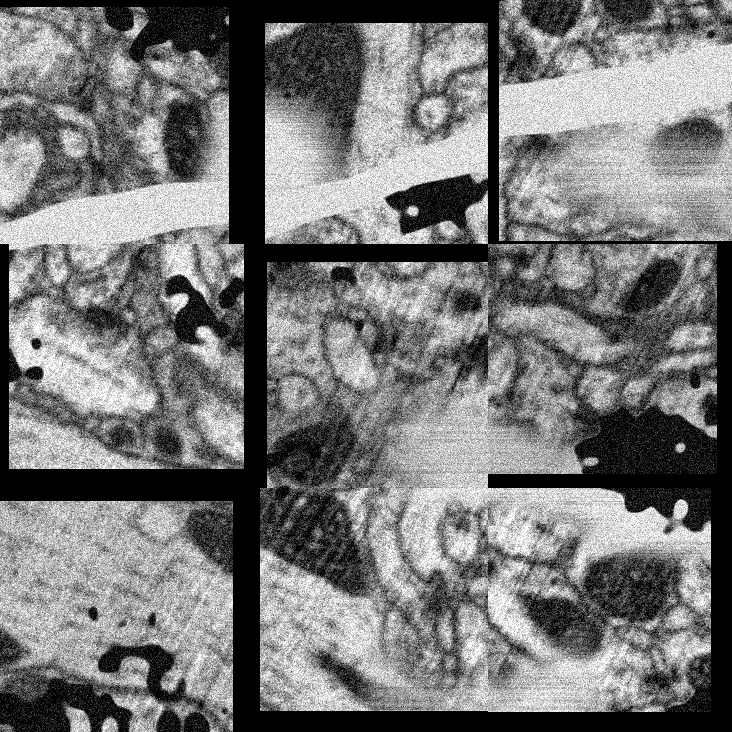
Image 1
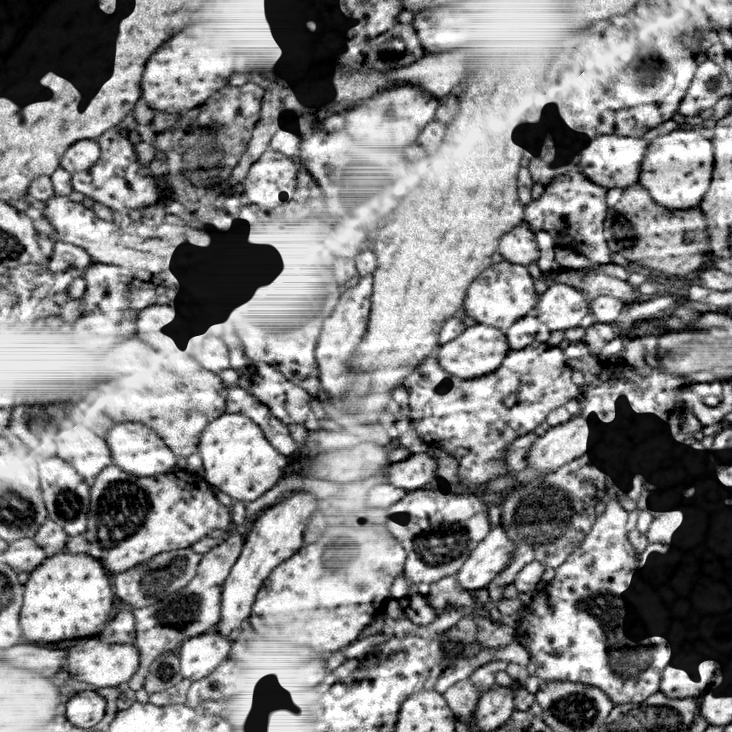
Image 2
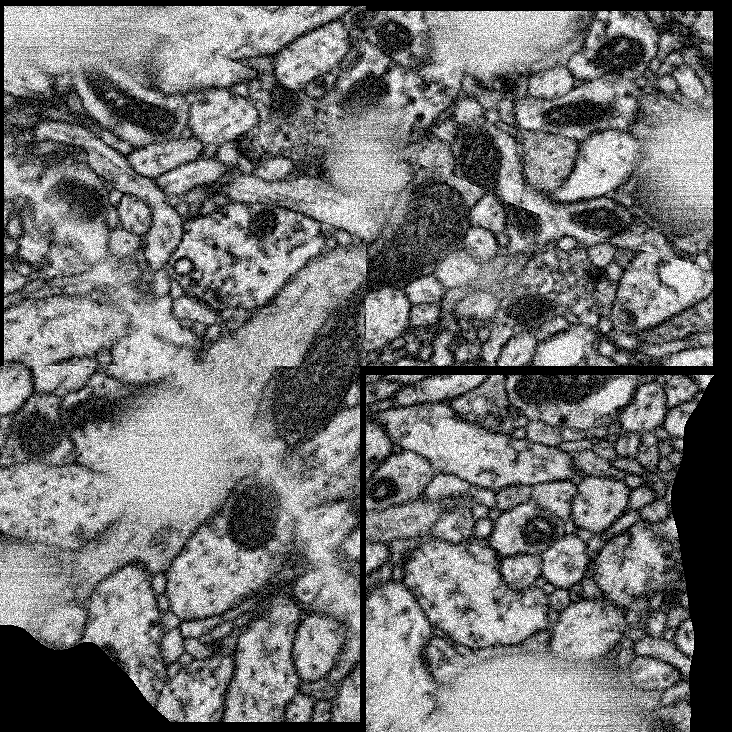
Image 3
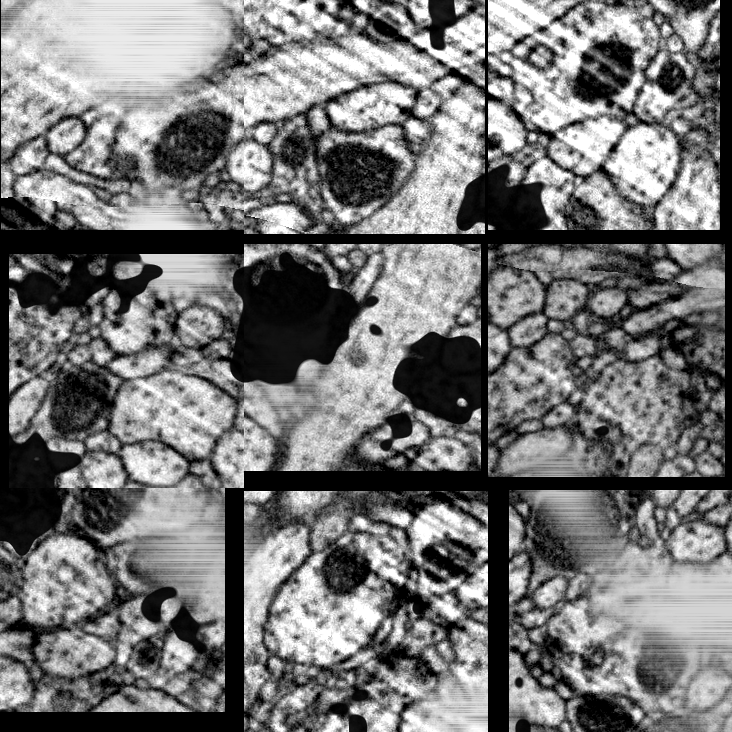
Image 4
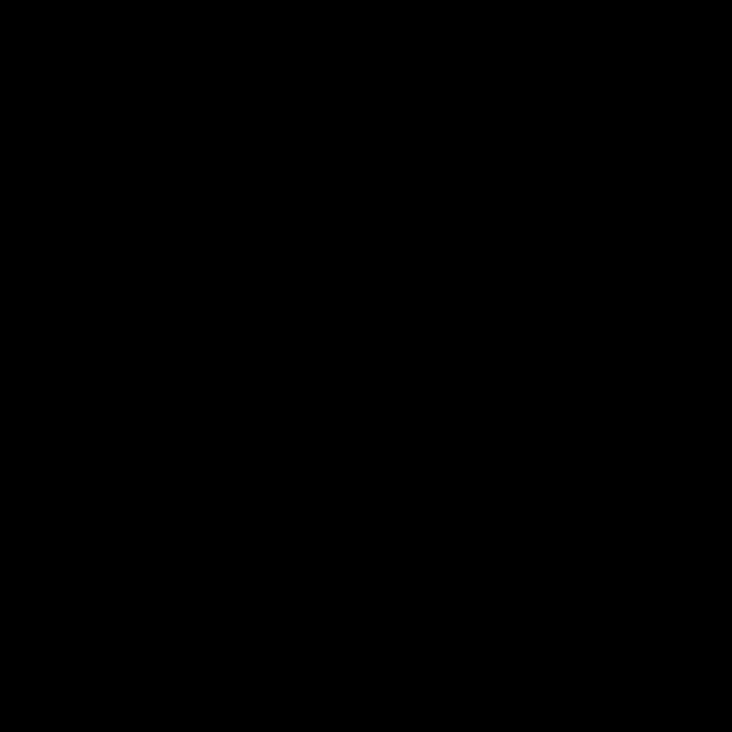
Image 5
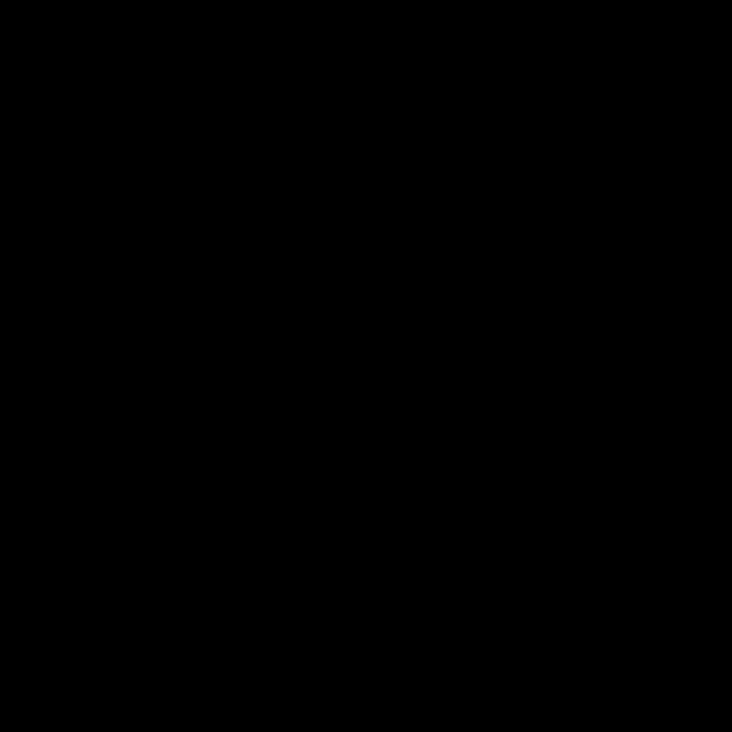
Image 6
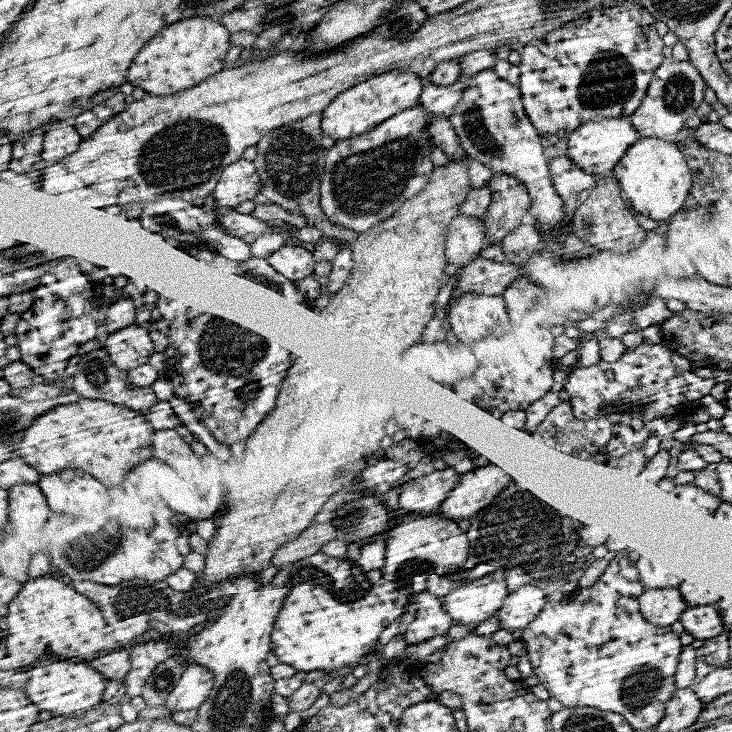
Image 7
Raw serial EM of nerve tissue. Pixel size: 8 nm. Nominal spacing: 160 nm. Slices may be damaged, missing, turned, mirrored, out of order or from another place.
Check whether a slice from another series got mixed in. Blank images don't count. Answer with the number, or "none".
1

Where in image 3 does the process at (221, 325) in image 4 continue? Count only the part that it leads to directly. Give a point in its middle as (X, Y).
(136, 215)

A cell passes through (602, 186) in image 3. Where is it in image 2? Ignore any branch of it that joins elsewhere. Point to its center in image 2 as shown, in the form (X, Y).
(676, 172)

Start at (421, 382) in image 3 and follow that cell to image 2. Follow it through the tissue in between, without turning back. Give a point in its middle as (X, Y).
(416, 471)

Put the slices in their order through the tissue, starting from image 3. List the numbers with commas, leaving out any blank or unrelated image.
3, 7, 4, 2

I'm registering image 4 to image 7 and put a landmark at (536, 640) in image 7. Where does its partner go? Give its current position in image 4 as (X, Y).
(553, 630)

